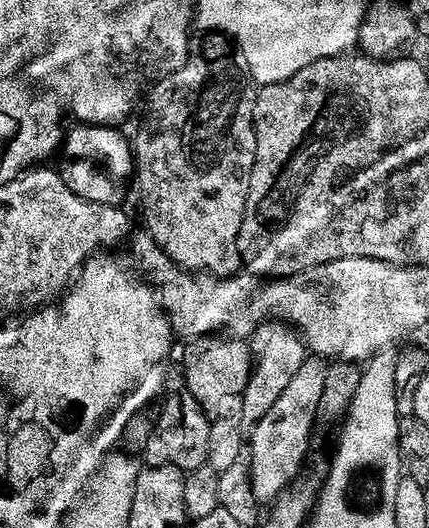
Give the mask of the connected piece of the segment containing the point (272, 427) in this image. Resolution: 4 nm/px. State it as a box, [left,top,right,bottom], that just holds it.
[249,368,313,504]

